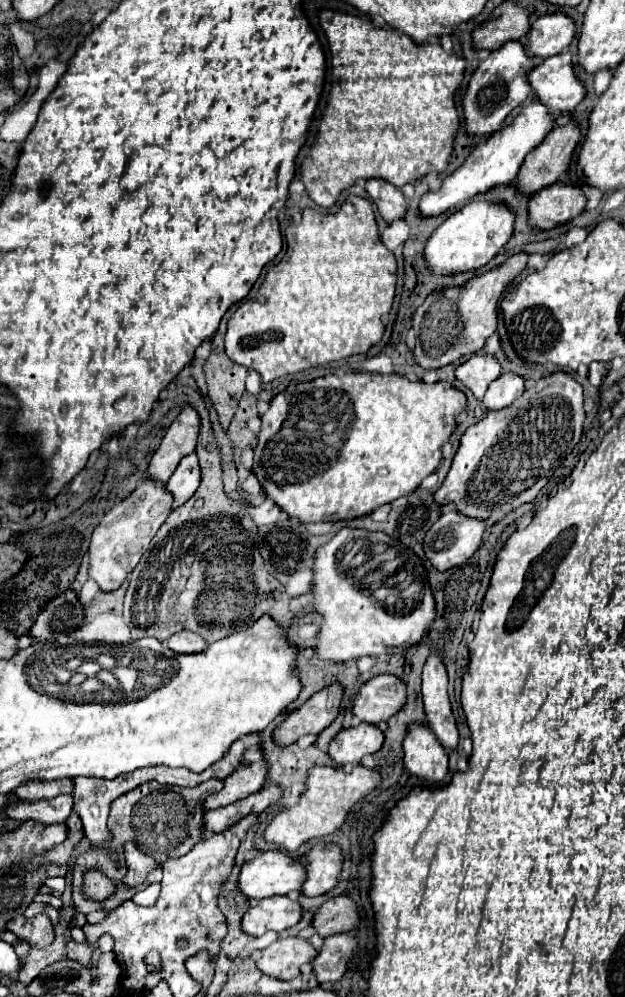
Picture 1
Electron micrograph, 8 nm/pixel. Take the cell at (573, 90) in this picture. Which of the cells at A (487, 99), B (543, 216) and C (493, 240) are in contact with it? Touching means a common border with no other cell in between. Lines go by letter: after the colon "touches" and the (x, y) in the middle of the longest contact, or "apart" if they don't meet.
A: touches (529, 76)
B: apart
C: apart

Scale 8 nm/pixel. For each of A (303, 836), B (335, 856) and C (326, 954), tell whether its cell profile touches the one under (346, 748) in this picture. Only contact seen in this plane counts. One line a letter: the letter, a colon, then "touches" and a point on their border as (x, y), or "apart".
A: touches (349, 765)
B: apart
C: apart

